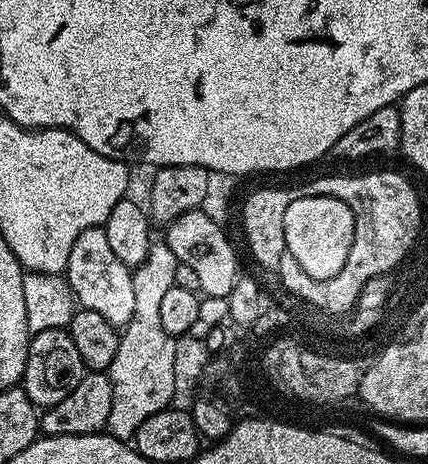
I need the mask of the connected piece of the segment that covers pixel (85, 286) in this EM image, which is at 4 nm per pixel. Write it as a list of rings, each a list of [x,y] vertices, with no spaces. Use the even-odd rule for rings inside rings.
[[[100,226],[87,228],[87,232],[83,232],[79,240],[75,240],[63,275],[80,309],[99,312],[99,316],[104,316],[112,326],[118,328],[128,325],[132,320],[132,313],[135,312],[132,276],[133,270],[130,266],[123,264],[123,260],[119,260],[119,256],[111,252],[111,244]]]

